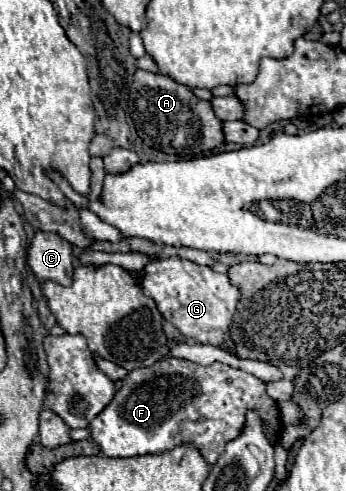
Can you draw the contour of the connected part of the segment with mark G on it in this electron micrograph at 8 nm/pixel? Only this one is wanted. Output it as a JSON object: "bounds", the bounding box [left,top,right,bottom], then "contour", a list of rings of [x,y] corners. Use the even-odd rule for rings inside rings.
{"bounds":[140,257,240,347],"contour":[[[168,257],[146,265],[140,282],[143,293],[154,299],[164,319],[174,323],[182,335],[196,343],[224,347],[224,333],[232,323],[232,315],[240,299],[240,291],[232,287],[228,275],[180,257]]]}

